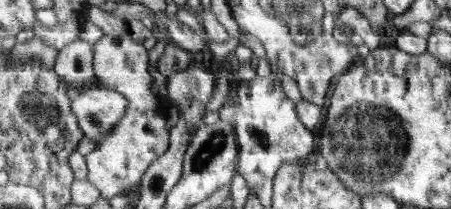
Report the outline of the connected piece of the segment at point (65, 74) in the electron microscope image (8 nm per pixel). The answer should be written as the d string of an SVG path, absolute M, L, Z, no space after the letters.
M74 40L58 50L56 64L51 68L68 84L68 98L73 100L82 90L96 87L94 44Z

